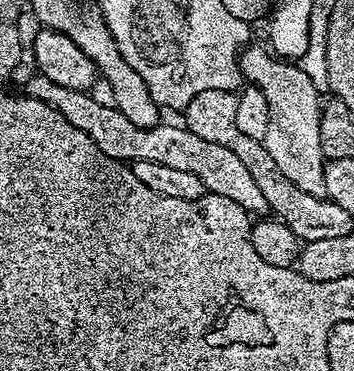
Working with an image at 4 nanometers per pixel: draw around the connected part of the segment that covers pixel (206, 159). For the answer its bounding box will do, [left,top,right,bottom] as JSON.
[25,73,267,216]

